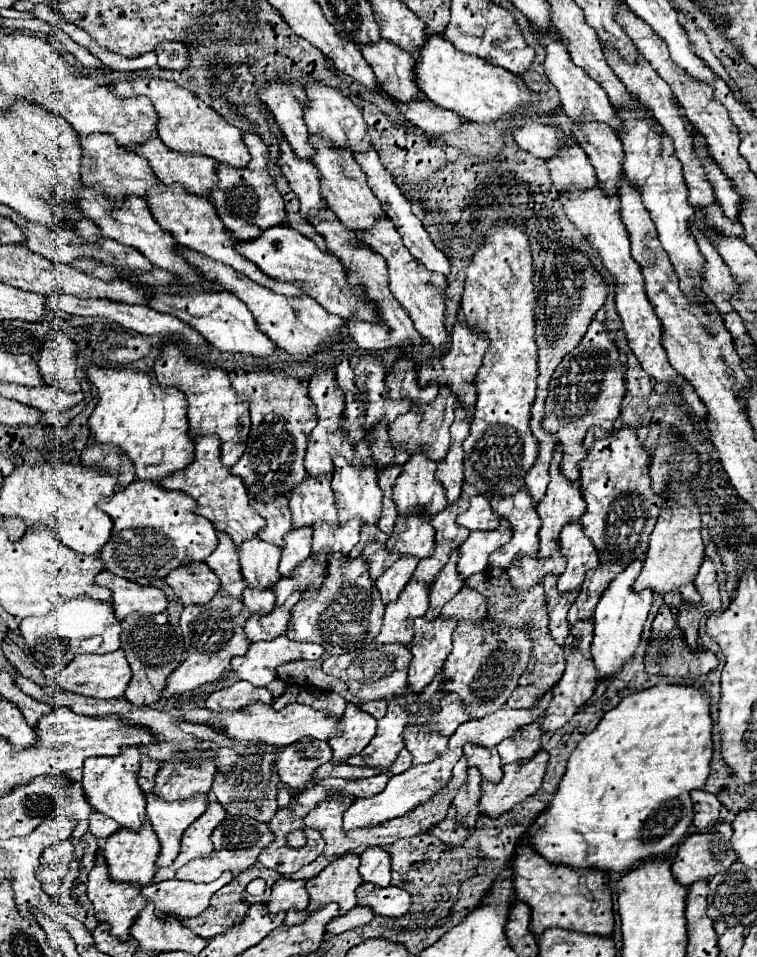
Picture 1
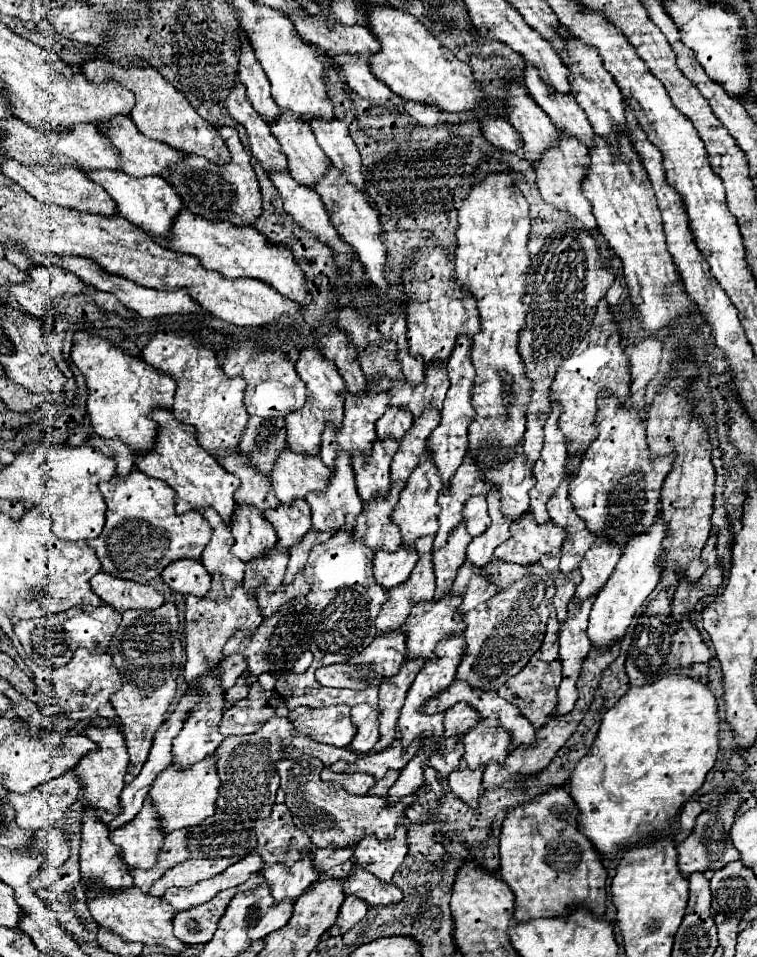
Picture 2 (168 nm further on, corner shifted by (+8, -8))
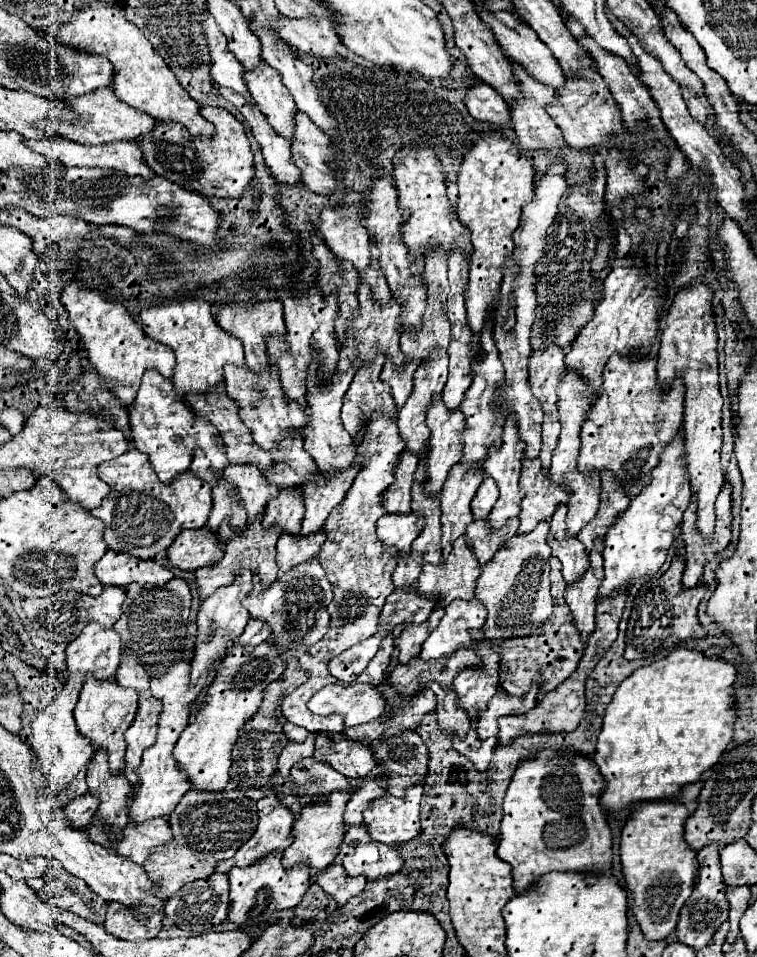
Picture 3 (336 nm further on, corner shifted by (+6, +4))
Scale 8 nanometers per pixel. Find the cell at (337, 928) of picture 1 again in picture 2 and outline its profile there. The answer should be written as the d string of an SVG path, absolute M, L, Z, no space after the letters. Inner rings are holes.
M345 897L339 917L335 921L335 925L329 929L331 935L343 935L345 931L349 931L357 921L361 921L367 913L367 905L361 899L355 897Z

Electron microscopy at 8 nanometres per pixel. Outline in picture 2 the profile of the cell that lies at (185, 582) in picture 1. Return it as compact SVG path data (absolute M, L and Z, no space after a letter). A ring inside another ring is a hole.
M173 561L173 565L169 565L161 577L173 591L181 595L203 597L211 585L211 575L201 561Z

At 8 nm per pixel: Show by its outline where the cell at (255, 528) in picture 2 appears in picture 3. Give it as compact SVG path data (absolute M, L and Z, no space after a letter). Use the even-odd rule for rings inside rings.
M229 463L223 471L223 479L235 489L239 501L247 511L247 521L253 523L255 519L265 513L267 503L279 495L279 489L267 481L257 469L255 463Z

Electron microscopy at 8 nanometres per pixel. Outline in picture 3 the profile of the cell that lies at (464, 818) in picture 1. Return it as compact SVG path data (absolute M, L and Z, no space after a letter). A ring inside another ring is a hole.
M477 719L471 721L471 731L467 733L467 737L463 741L457 739L457 737L453 739L453 749L457 753L461 753L463 757L467 757L475 765L475 769L479 773L485 773L487 765L489 765L489 761L493 757L493 749L497 745L497 741L495 741L495 737L491 737L487 741L479 741L479 737L475 733L475 721Z

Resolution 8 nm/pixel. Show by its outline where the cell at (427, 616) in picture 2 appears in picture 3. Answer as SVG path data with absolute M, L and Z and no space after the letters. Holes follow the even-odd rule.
M465 537L455 541L447 561L439 567L423 565L417 581L421 597L435 599L435 607L447 607L455 599L473 601L473 587L481 573L481 565L475 561L471 549L467 549Z

